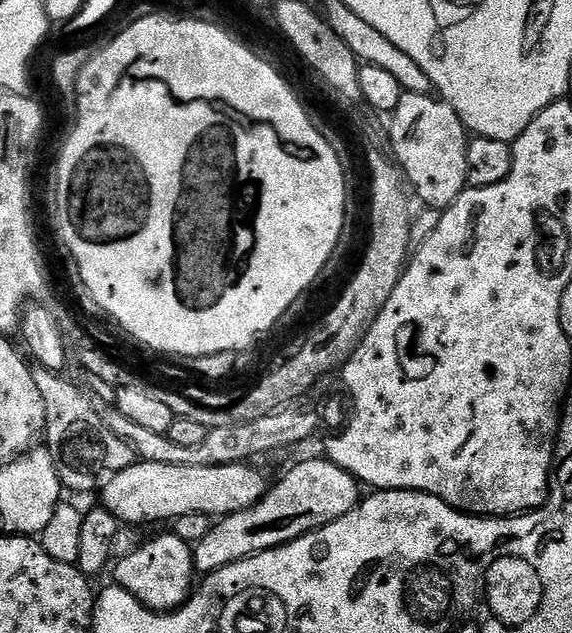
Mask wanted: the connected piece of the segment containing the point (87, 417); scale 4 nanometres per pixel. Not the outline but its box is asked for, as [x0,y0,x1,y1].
[31,365,135,493]

